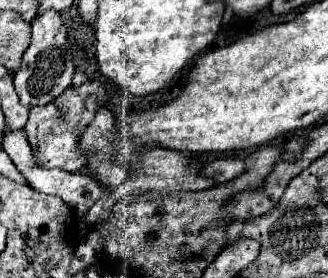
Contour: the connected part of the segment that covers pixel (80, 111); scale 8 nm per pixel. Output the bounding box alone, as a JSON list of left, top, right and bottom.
[23,81,109,173]

